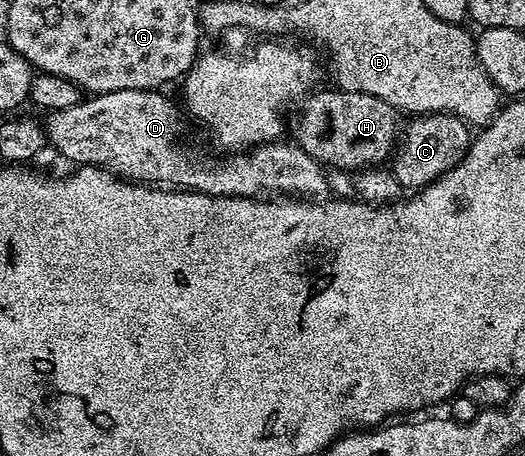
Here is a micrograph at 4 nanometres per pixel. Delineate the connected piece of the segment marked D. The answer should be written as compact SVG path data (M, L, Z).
M147 88L99 92L82 98L75 106L67 106L67 110L48 113L43 120L48 147L54 148L63 159L70 160L73 166L105 168L130 182L192 186L211 196L257 198L273 193L321 198L331 188L323 165L285 138L258 144L252 150L242 151L245 152L242 156L229 156L221 161L213 156L192 156L188 146L181 144L182 109L177 109L165 94Z

